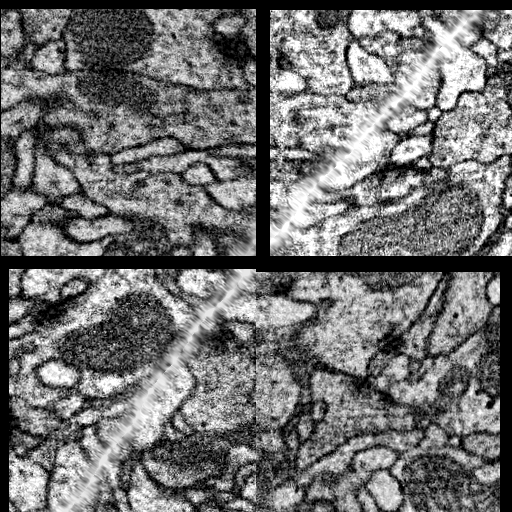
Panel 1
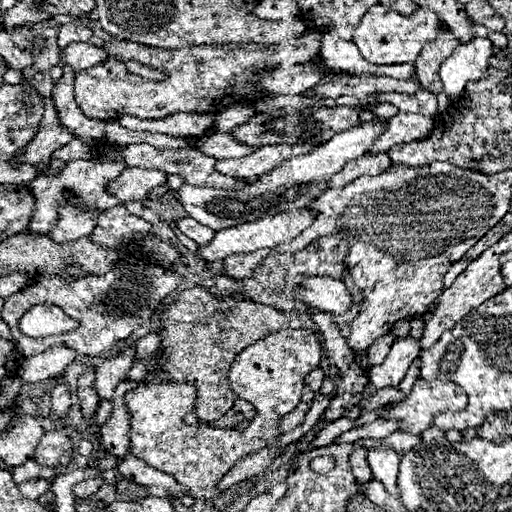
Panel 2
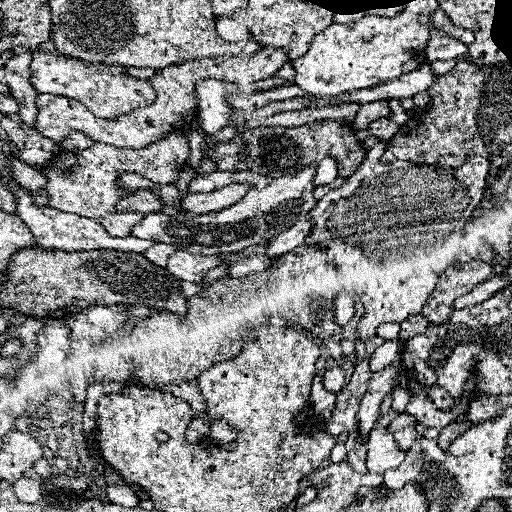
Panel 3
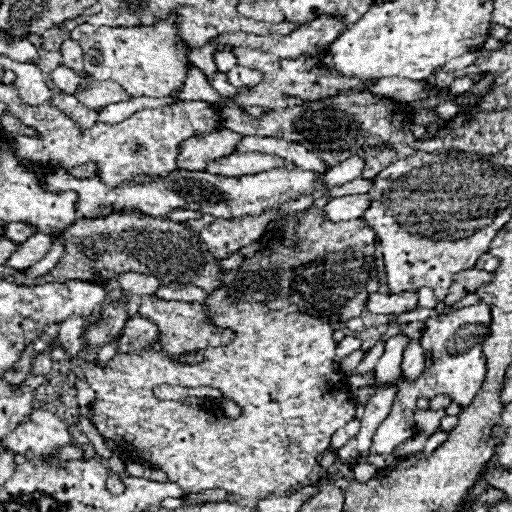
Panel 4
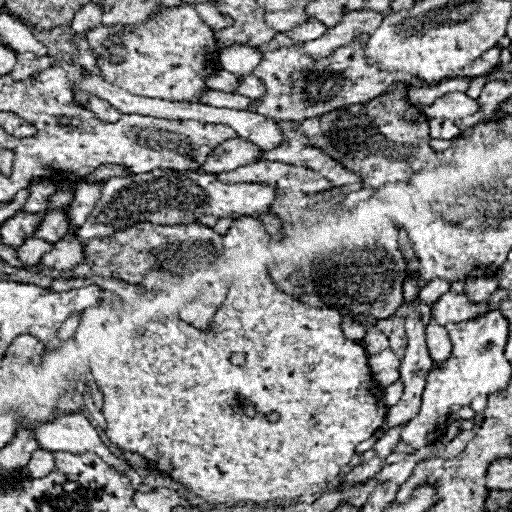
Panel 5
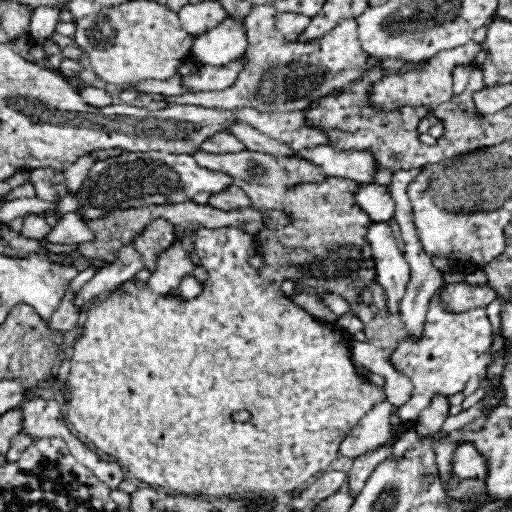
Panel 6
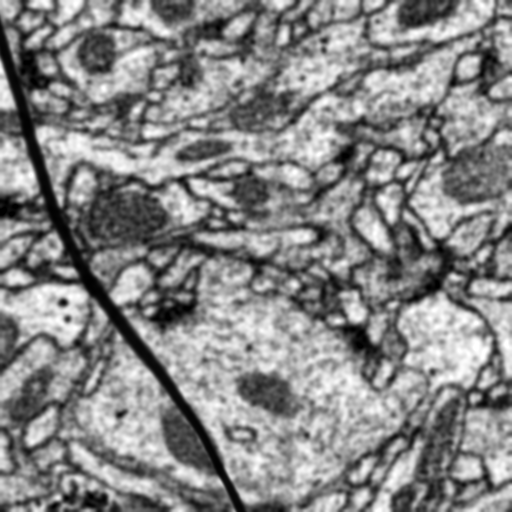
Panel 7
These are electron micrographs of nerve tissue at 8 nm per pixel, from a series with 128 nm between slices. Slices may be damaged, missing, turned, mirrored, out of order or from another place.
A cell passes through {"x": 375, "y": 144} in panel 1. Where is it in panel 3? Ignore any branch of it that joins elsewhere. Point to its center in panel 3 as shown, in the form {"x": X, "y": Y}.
{"x": 263, "y": 215}

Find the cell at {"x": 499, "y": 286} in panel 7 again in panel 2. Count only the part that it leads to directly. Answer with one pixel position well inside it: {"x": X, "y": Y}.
{"x": 319, "y": 292}

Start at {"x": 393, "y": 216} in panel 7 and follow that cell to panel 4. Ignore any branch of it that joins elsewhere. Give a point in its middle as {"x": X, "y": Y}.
{"x": 340, "y": 209}

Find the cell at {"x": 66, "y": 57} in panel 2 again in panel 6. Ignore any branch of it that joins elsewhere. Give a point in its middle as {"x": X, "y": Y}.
{"x": 139, "y": 41}

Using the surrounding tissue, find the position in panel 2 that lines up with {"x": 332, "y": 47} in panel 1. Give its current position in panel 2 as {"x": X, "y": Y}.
{"x": 352, "y": 3}

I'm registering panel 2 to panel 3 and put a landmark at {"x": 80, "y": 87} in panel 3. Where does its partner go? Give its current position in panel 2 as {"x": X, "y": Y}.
{"x": 119, "y": 62}

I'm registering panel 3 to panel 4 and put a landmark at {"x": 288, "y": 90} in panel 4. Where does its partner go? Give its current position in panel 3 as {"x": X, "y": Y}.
{"x": 259, "y": 111}

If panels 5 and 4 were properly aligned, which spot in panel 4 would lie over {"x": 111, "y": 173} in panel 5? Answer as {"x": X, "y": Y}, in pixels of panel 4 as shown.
{"x": 98, "y": 167}

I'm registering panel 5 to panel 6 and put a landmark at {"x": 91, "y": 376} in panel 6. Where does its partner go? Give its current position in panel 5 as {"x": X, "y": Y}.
{"x": 114, "y": 388}

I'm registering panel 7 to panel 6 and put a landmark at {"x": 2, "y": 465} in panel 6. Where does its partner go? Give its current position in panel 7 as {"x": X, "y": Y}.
{"x": 36, "y": 499}

